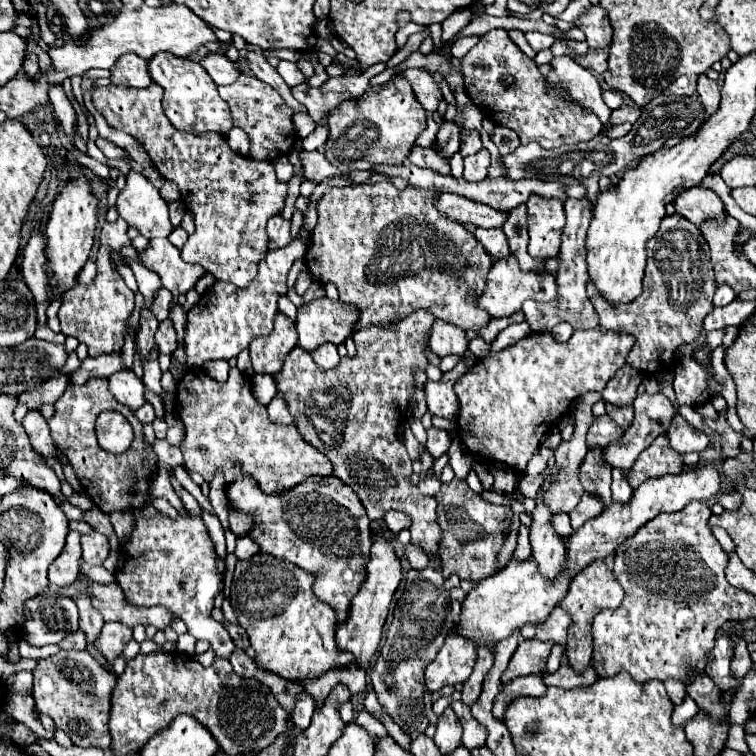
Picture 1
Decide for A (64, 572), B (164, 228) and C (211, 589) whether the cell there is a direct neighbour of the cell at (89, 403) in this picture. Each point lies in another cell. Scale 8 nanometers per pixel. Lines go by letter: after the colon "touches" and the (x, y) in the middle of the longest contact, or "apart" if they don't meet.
A: apart
B: apart
C: touches (143, 507)

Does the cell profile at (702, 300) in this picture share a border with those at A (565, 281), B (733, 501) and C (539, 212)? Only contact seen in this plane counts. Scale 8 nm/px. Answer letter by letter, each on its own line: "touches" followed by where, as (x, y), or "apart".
A: touches (596, 311)
B: apart
C: apart

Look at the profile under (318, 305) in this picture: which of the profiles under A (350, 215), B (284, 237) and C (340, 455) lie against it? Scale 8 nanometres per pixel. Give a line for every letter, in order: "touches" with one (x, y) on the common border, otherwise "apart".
A: touches (355, 311)
B: apart
C: touches (303, 348)

